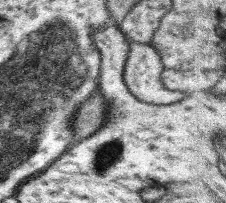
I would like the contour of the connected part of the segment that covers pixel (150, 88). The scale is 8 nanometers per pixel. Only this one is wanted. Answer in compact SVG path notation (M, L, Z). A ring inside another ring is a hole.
M129 41L129 56L123 73L124 82L137 99L168 105L183 100L188 93L171 91L161 82L164 66L156 48L152 45Z

